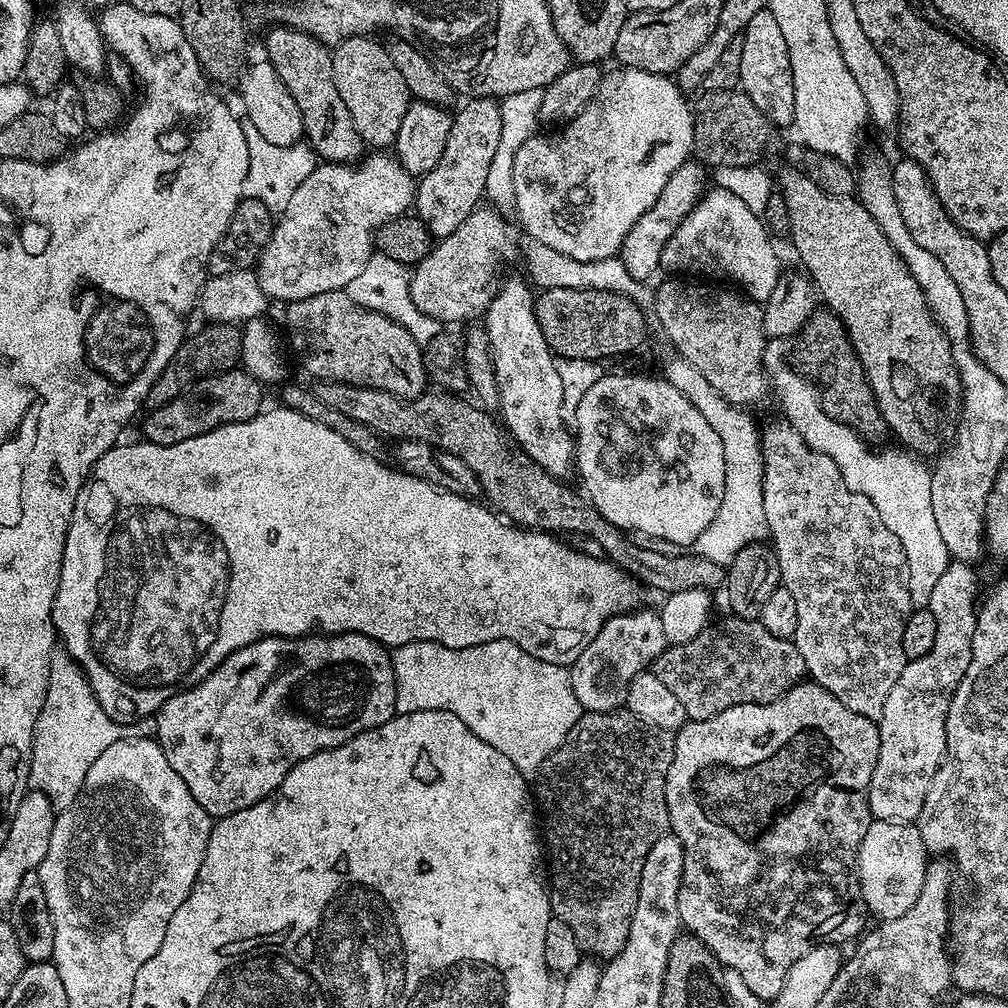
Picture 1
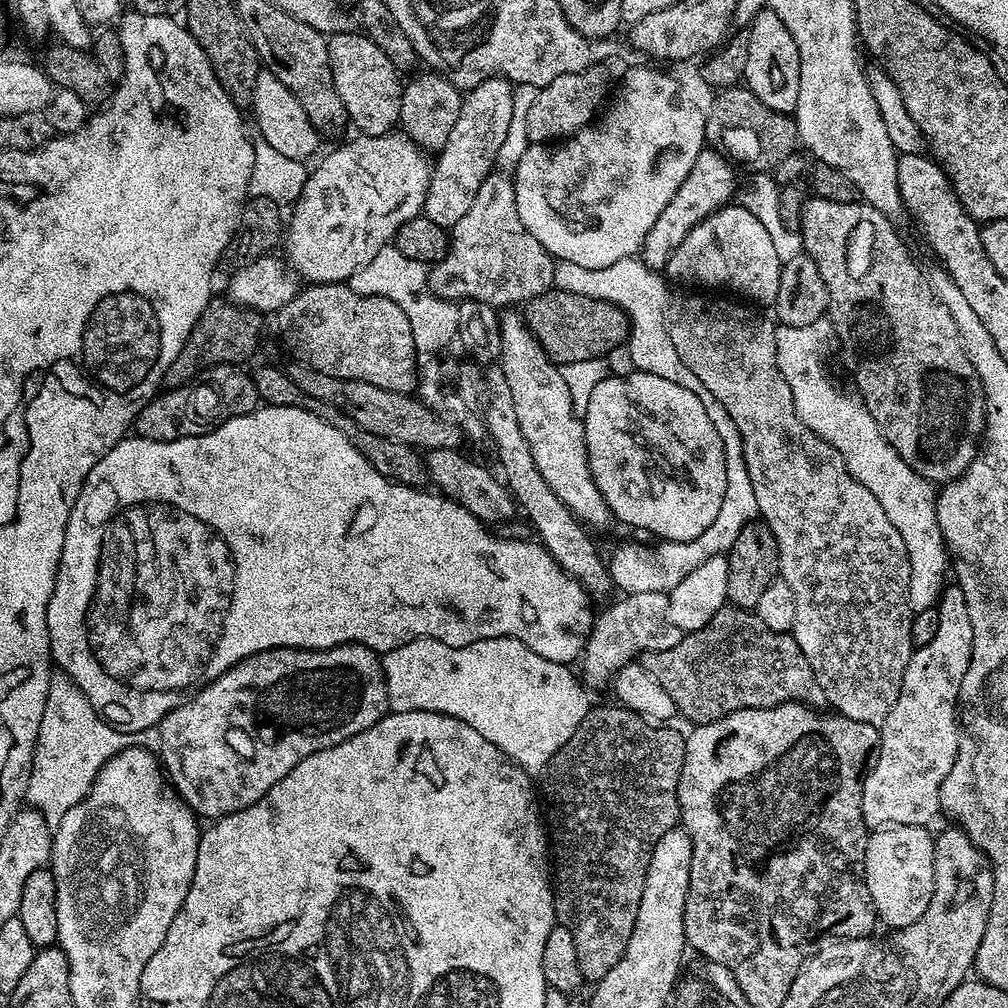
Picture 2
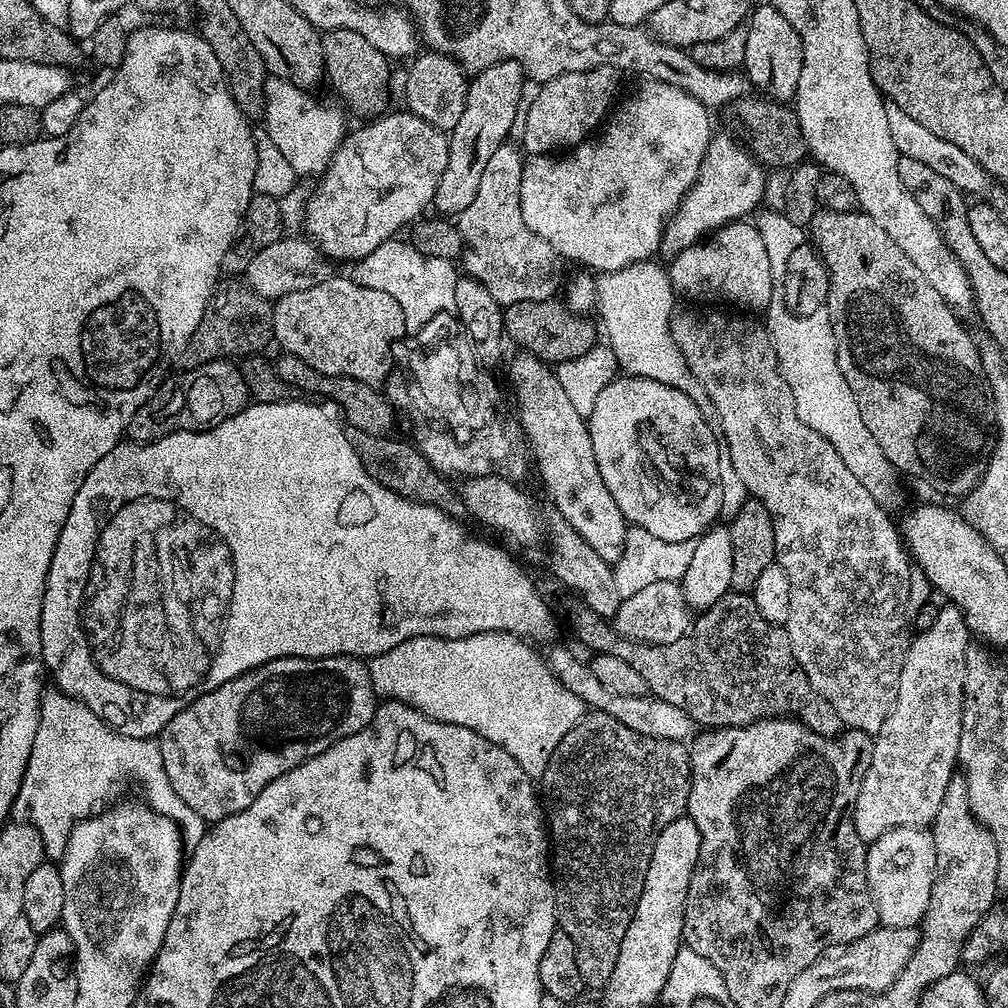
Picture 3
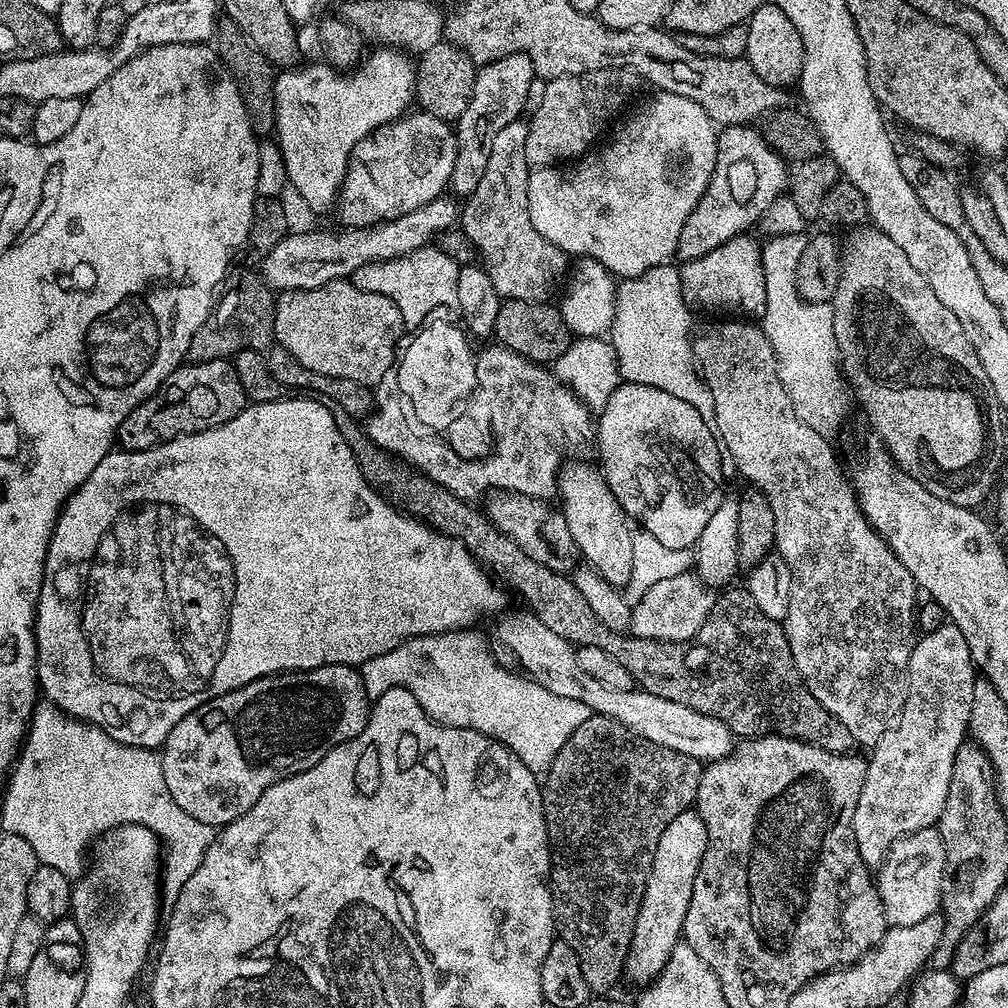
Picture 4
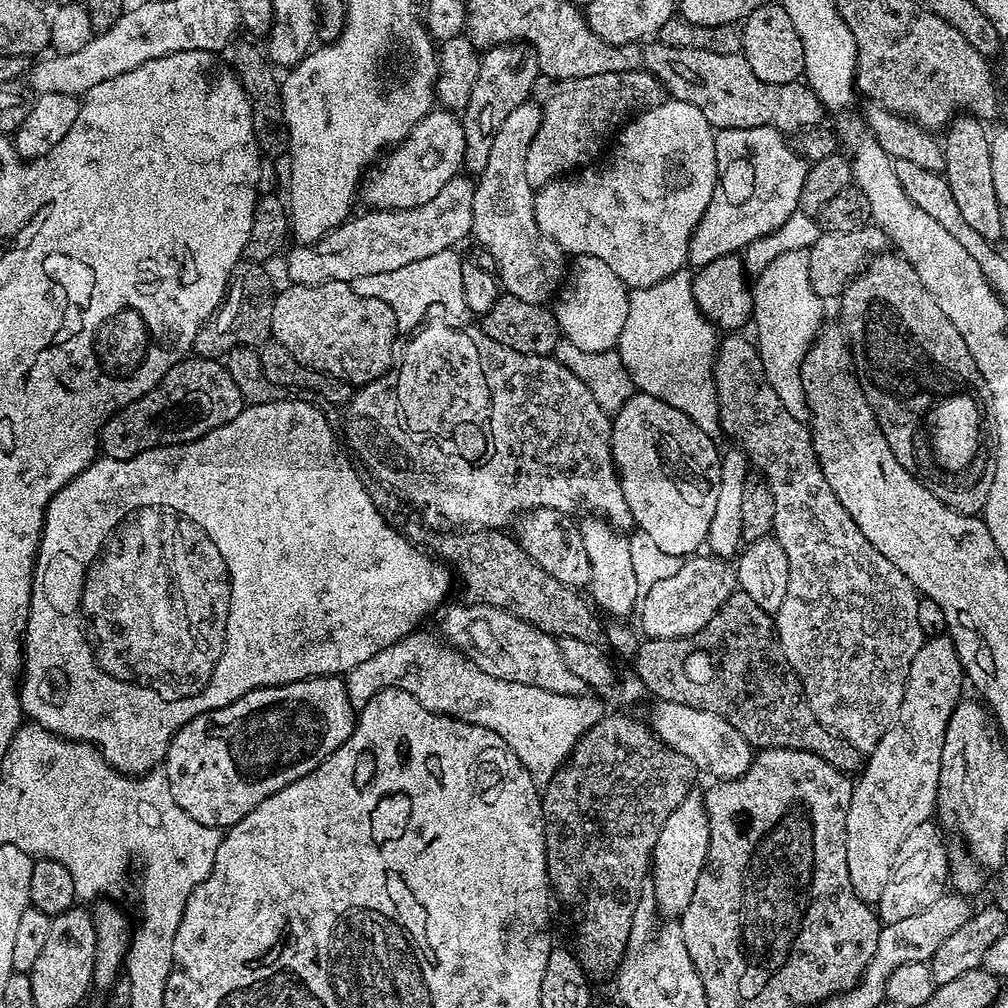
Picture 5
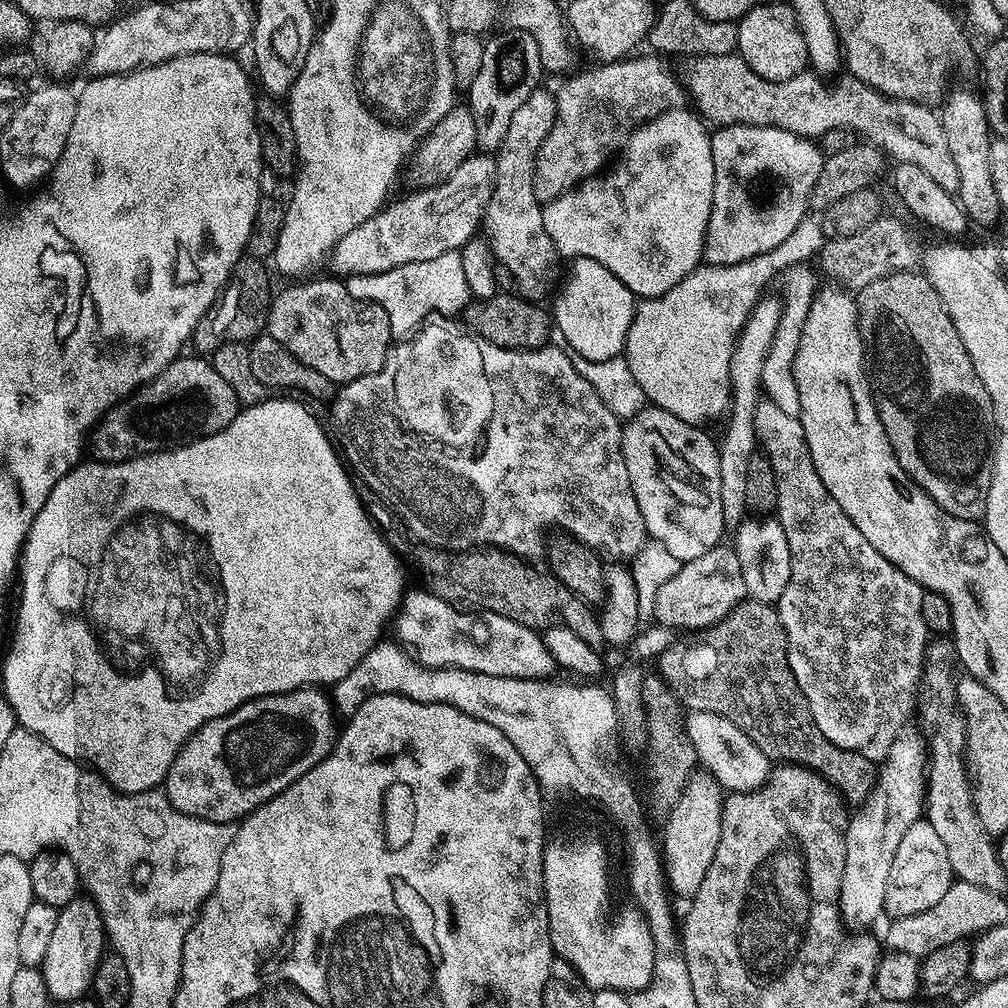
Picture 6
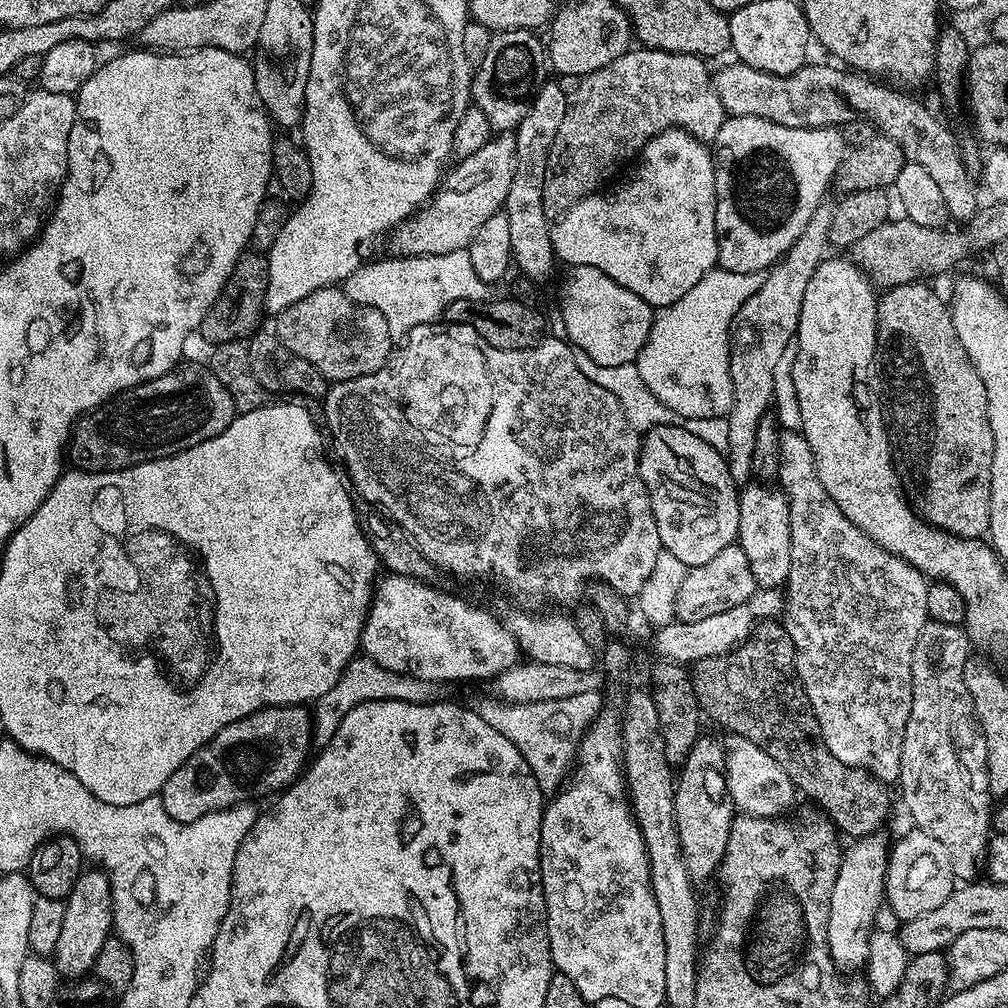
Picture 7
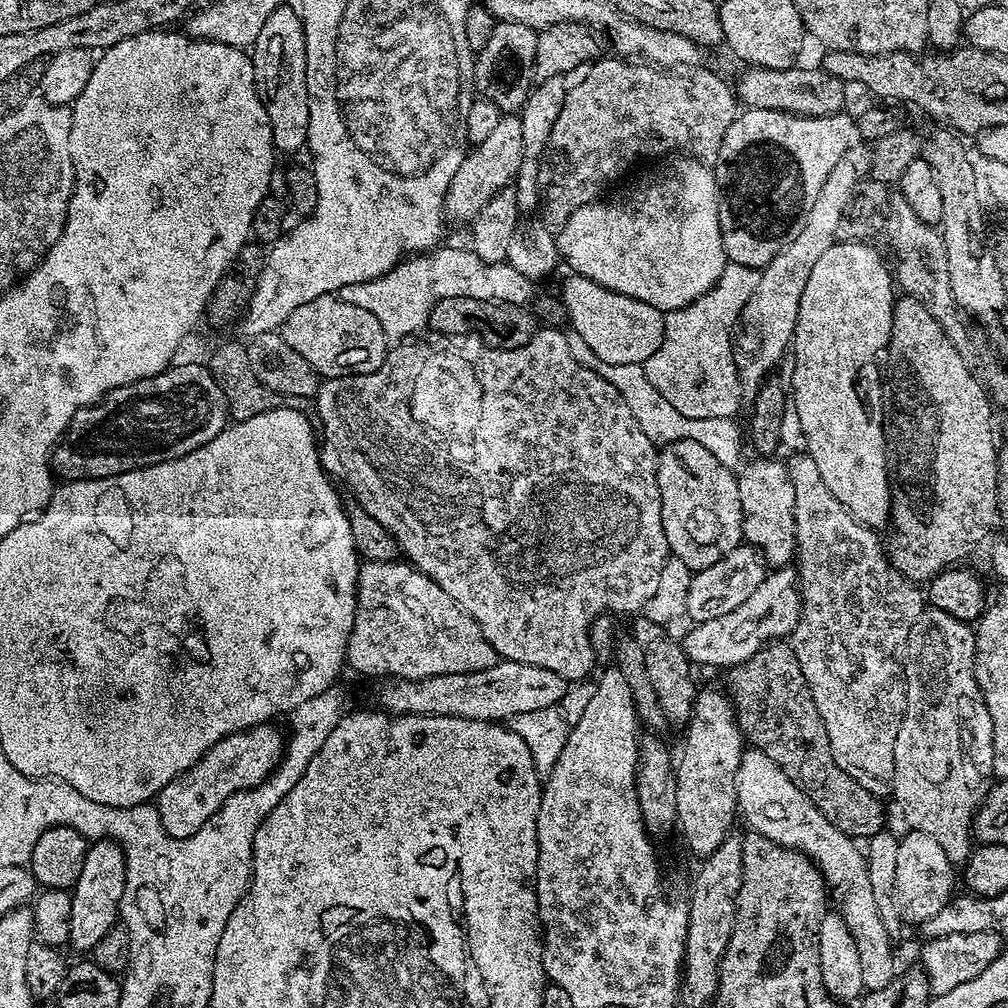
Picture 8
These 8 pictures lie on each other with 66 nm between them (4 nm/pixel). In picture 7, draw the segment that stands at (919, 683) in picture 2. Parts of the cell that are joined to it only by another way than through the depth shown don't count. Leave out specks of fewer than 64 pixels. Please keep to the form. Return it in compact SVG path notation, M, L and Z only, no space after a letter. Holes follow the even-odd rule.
M880 834L862 836L851 841L849 848L843 849L840 858L840 869L838 878L834 882L834 890L830 894L830 918L826 922L826 938L828 949L832 955L834 966L844 974L852 974L857 971L856 967L863 965L868 958L868 937L871 935L872 926L876 911L880 904L885 903L884 895L884 874L888 868L888 853L890 851L889 841L884 841Z

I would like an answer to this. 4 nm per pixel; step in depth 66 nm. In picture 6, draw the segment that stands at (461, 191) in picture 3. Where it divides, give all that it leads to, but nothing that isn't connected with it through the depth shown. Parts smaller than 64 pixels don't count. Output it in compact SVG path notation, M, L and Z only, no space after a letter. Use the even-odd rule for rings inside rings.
M517 28L503 31L484 40L482 70L478 70L478 78L474 78L466 90L466 106L474 114L476 146L484 154L495 153L500 147L502 138L506 138L506 130L510 130L510 118L514 118L518 106L522 106L522 102L526 102L526 98L530 98L534 89L542 84L538 42Z

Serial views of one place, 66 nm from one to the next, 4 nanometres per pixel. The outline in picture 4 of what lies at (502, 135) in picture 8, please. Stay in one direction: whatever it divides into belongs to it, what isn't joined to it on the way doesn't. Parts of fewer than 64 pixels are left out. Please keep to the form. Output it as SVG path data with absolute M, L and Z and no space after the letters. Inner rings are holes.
M445 194L426 202L426 206L418 210L410 210L410 214L402 214L396 220L386 220L372 228L344 228L340 232L293 231L263 257L262 279L269 288L280 292L317 288L331 280L352 277L358 266L398 258L419 248L429 247L441 233L457 223L458 204L456 208L455 202L451 195Z

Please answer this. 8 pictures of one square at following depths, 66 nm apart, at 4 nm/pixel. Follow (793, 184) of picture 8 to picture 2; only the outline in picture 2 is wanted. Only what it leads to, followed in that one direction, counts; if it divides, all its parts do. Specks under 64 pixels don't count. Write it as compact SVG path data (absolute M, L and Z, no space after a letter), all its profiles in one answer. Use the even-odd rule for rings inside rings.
M707 146L694 158L694 166L690 166L690 172L686 174L678 190L674 190L674 198L658 214L658 220L654 226L650 226L650 232L646 234L644 245L640 247L638 256L648 268L663 270L670 254L678 250L678 242L698 226L698 222L705 220L710 214L714 214L719 208L724 207L737 195L736 172L732 161L721 156L720 153Z

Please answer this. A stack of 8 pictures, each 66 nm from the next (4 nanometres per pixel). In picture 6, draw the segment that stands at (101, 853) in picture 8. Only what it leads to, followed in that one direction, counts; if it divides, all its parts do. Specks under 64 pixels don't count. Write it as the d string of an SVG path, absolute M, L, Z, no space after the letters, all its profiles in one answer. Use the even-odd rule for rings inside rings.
M77 894L65 908L59 909L46 958L42 958L40 963L40 973L49 997L56 1002L81 999L93 987L96 967L105 952L106 933L102 914L95 901L87 895Z

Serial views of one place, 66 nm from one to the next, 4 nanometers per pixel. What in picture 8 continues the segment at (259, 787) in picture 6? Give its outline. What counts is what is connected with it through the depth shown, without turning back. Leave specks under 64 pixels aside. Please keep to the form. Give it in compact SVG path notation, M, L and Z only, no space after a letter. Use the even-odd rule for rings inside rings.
M275 723L256 724L245 732L235 732L222 738L190 770L178 774L161 790L154 803L162 818L162 826L168 836L175 840L185 840L202 826L234 794L258 786L279 765L284 756L285 733L276 729Z

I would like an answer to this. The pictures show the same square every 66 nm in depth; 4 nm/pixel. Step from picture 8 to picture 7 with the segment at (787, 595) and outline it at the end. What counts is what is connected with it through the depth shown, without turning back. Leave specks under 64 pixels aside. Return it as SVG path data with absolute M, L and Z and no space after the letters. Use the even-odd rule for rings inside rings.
M760 588L746 602L742 602L742 606L722 610L722 614L710 614L710 618L702 618L702 622L673 622L665 628L655 629L652 648L659 659L685 666L695 665L698 660L724 656L739 648L755 632L757 624L779 617L784 611L785 597L780 588Z

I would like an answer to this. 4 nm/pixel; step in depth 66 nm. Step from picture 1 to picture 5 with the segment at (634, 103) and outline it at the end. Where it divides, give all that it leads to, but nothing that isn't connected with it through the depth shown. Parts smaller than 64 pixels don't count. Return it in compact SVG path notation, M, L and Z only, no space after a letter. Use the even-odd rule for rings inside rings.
M665 98L653 108L648 108L645 112L633 116L616 133L603 158L587 164L584 168L567 176L561 176L559 180L551 180L548 185L539 189L535 193L534 218L538 222L542 234L550 237L566 254L602 258L602 262L606 262L606 266L610 266L610 270L614 270L614 274L618 274L618 278L622 283L627 284L629 289L645 288L646 286L654 286L654 282L662 282L662 278L670 278L670 274L674 274L688 264L690 238L694 234L698 222L706 214L706 206L710 206L710 198L714 194L715 185L716 132L710 126L710 122L706 122L706 118L702 114L702 110L698 110L698 106L690 106L690 102Z

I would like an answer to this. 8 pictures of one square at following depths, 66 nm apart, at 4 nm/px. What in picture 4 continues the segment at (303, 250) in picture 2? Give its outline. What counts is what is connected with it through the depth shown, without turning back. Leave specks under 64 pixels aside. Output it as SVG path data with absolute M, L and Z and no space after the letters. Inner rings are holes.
M423 110L409 111L400 119L376 128L369 136L362 138L358 146L354 146L334 212L340 215L344 228L372 228L386 220L396 220L402 214L410 214L410 210L418 210L426 206L426 202L445 195L449 187L448 179L454 170L455 157L456 133L453 125Z

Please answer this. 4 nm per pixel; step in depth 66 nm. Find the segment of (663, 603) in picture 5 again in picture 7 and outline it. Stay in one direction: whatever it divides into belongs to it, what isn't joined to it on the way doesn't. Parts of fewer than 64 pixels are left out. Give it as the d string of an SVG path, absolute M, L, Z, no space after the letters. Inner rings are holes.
M739 543L731 544L715 558L710 558L710 562L697 568L689 568L686 578L682 578L682 586L678 586L676 620L702 622L702 618L710 618L710 614L722 614L722 610L742 606L742 602L746 602L756 591L758 585L753 571L750 570L746 550L742 550Z

